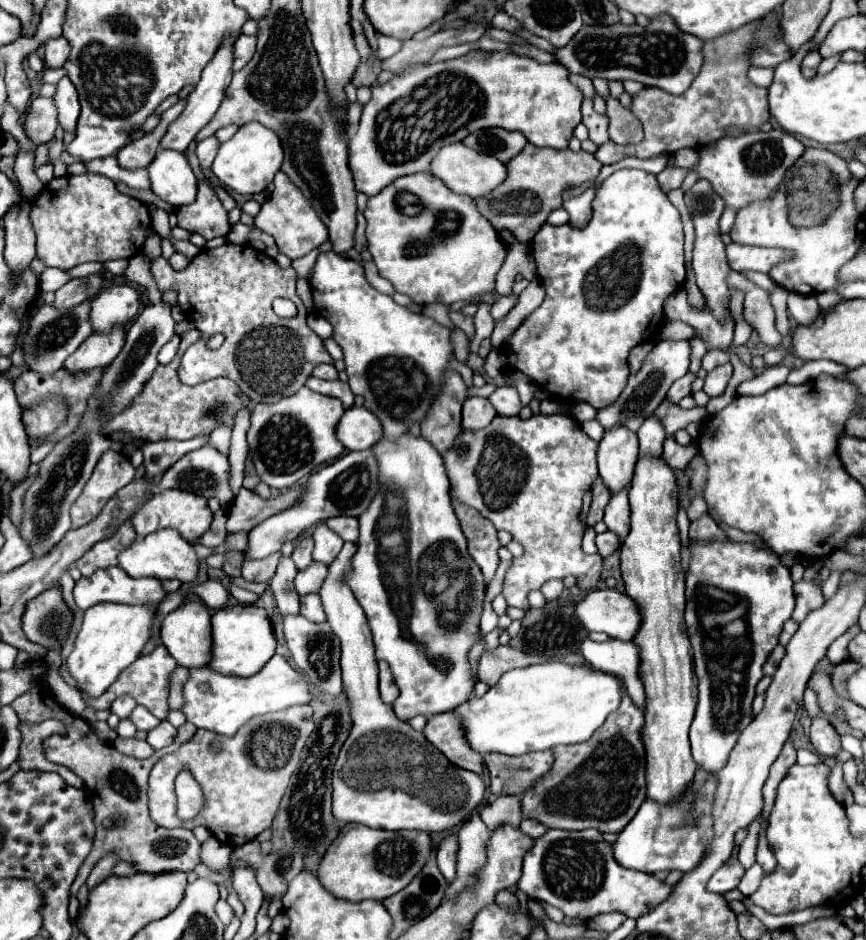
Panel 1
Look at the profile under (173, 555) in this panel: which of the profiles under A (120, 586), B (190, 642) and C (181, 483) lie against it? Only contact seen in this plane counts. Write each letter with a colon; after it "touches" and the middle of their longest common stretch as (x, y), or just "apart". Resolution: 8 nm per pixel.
A: touches (137, 576)
B: apart
C: apart

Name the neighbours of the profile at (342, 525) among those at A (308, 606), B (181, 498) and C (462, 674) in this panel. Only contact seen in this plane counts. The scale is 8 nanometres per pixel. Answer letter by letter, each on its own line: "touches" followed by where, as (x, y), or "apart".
A: apart
B: apart
C: touches (358, 530)

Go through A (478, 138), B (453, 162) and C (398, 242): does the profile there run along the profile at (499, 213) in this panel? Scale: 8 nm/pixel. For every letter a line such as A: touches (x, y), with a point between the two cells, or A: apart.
A: touches (516, 154)
B: touches (496, 185)
C: touches (484, 217)

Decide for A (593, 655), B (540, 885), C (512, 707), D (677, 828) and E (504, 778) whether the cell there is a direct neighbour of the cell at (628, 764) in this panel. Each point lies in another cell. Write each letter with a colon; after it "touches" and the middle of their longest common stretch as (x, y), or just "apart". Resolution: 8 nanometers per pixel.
A: touches (631, 698)
B: touches (576, 830)
C: touches (596, 729)
D: touches (633, 816)
E: touches (543, 774)

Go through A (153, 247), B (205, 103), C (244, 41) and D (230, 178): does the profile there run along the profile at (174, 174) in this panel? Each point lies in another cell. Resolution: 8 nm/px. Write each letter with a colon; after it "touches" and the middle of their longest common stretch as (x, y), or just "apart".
A: apart
B: touches (172, 150)
C: apart
D: apart

